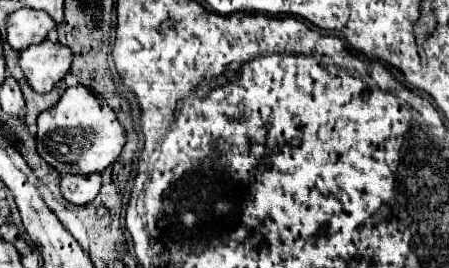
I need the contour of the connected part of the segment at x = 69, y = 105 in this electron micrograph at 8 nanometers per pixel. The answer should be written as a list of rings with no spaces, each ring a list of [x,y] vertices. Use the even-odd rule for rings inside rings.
[[[84,85],[68,87],[58,105],[54,105],[54,109],[46,109],[46,113],[38,117],[38,155],[62,175],[88,175],[94,171],[104,171],[118,159],[124,145],[126,133],[116,113],[112,113],[102,97],[98,97],[92,89]]]

